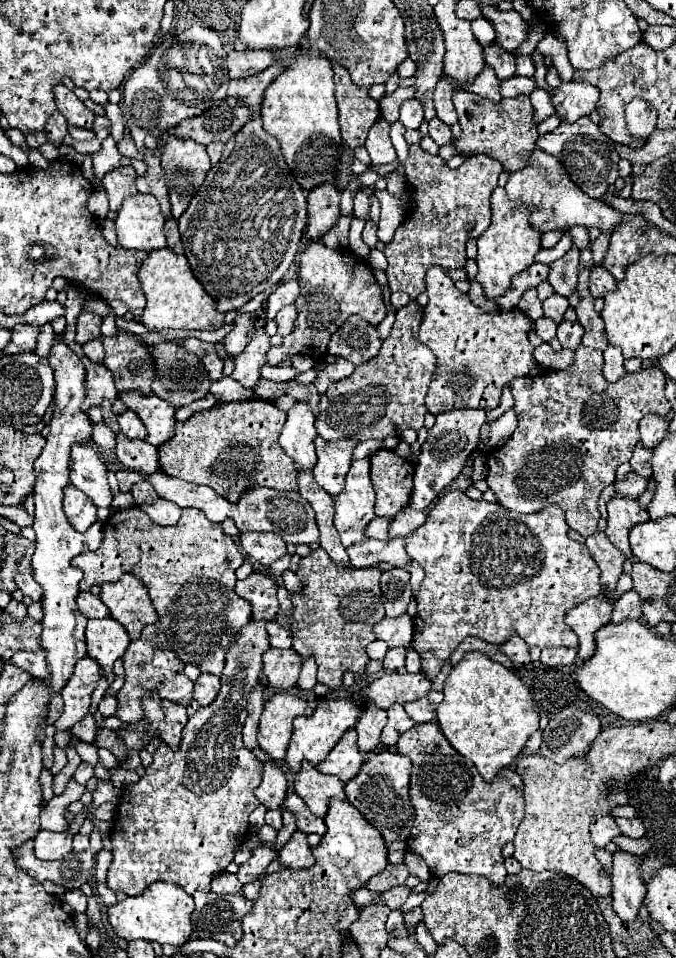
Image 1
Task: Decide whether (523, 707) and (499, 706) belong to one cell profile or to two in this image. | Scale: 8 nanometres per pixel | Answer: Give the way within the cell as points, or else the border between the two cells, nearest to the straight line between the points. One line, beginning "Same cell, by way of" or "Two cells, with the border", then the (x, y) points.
Same cell, by way of (511, 710)

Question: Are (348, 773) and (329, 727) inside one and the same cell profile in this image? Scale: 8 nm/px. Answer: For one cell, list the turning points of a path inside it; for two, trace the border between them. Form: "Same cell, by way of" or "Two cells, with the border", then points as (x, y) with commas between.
Two cells, with the border (316, 766), (317, 763), (320, 763), (327, 757), (329, 751), (337, 745), (339, 739), (349, 729), (354, 729)

